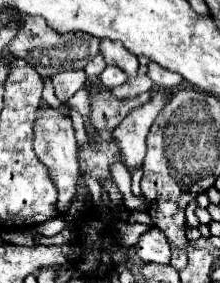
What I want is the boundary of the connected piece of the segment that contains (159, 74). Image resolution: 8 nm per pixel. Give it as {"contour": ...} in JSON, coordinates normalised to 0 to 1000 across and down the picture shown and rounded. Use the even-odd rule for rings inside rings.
{"contour":[[[695,216],[677,223],[668,265],[695,279],[695,293],[705,293],[714,314],[795,314],[795,307],[814,307],[832,293],[823,265],[805,265],[786,251],[759,251],[759,244],[741,244],[732,230],[714,230]]]}

